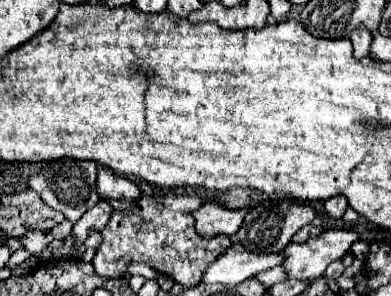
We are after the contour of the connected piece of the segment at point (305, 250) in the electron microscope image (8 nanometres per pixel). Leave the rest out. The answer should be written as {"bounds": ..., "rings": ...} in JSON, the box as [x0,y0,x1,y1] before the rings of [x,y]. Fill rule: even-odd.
{"bounds":[285,230,359,280],"rings":[[[325,230],[319,236],[309,238],[303,244],[289,244],[285,252],[285,270],[289,278],[307,280],[319,278],[325,274],[325,268],[343,258],[351,244],[359,240],[359,234],[353,230]]]}

